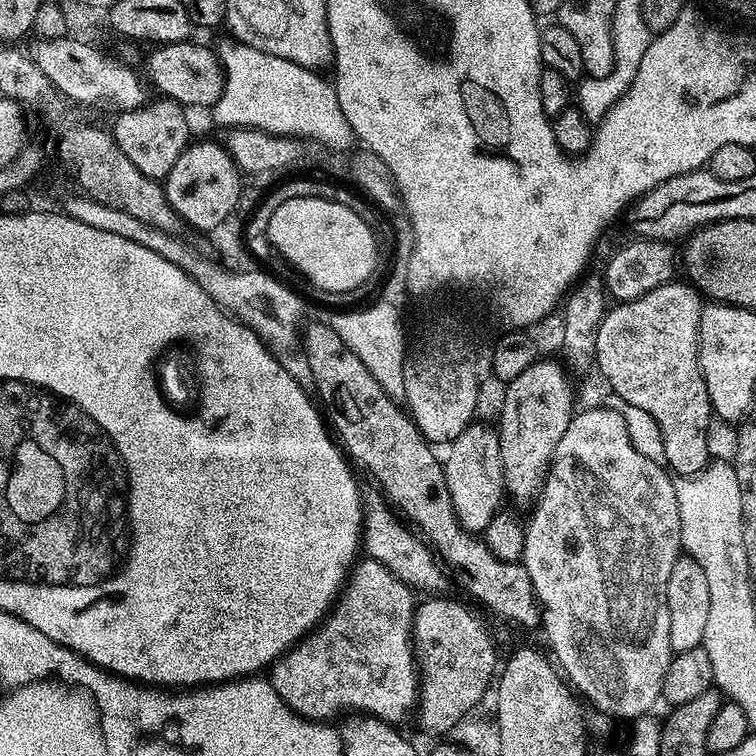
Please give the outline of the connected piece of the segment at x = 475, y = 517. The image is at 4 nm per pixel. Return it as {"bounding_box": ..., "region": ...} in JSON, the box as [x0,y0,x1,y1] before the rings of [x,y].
{"bounding_box":[442,423,506,534],"region":[[[470,423],[447,445],[446,452],[448,457],[445,455],[442,463],[452,508],[465,528],[474,534],[483,533],[490,518],[501,511],[500,499],[506,496],[499,431],[493,425]]]}

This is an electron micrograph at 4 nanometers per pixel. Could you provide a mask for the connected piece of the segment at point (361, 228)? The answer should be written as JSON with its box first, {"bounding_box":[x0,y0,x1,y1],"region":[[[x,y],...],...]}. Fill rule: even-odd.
{"bounding_box":[268,197,375,292],"region":[[[320,197],[290,198],[270,214],[268,243],[284,260],[289,260],[320,292],[360,290],[375,269],[375,242],[370,226],[352,209]]]}

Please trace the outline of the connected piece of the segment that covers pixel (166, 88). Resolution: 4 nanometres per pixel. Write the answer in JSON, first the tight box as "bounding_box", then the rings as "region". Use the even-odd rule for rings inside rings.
{"bounding_box":[148,42,224,109],"region":[[[181,42],[178,44],[162,44],[151,49],[148,56],[148,76],[152,84],[157,88],[161,97],[175,100],[181,106],[192,108],[211,109],[218,102],[218,98],[224,92],[224,67],[220,64],[220,57],[212,52],[204,44],[192,44],[193,42]]]}

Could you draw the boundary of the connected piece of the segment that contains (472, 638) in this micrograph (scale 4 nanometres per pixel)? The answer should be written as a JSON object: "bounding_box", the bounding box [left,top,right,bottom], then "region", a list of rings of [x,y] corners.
{"bounding_box":[413,594,498,734],"region":[[[432,594],[429,600],[421,599],[416,608],[416,618],[413,624],[413,635],[414,635],[414,650],[418,655],[418,674],[420,677],[420,695],[418,697],[418,713],[420,712],[420,718],[424,722],[425,726],[429,728],[432,732],[444,732],[444,734],[451,733],[454,722],[458,718],[462,718],[467,711],[472,708],[481,707],[485,702],[484,695],[489,695],[490,689],[494,684],[494,677],[498,672],[498,660],[496,664],[496,644],[492,641],[492,632],[488,629],[488,624],[475,612],[477,609],[473,607],[471,603],[463,604],[460,600],[451,600],[448,596],[440,596],[444,594]]]}

